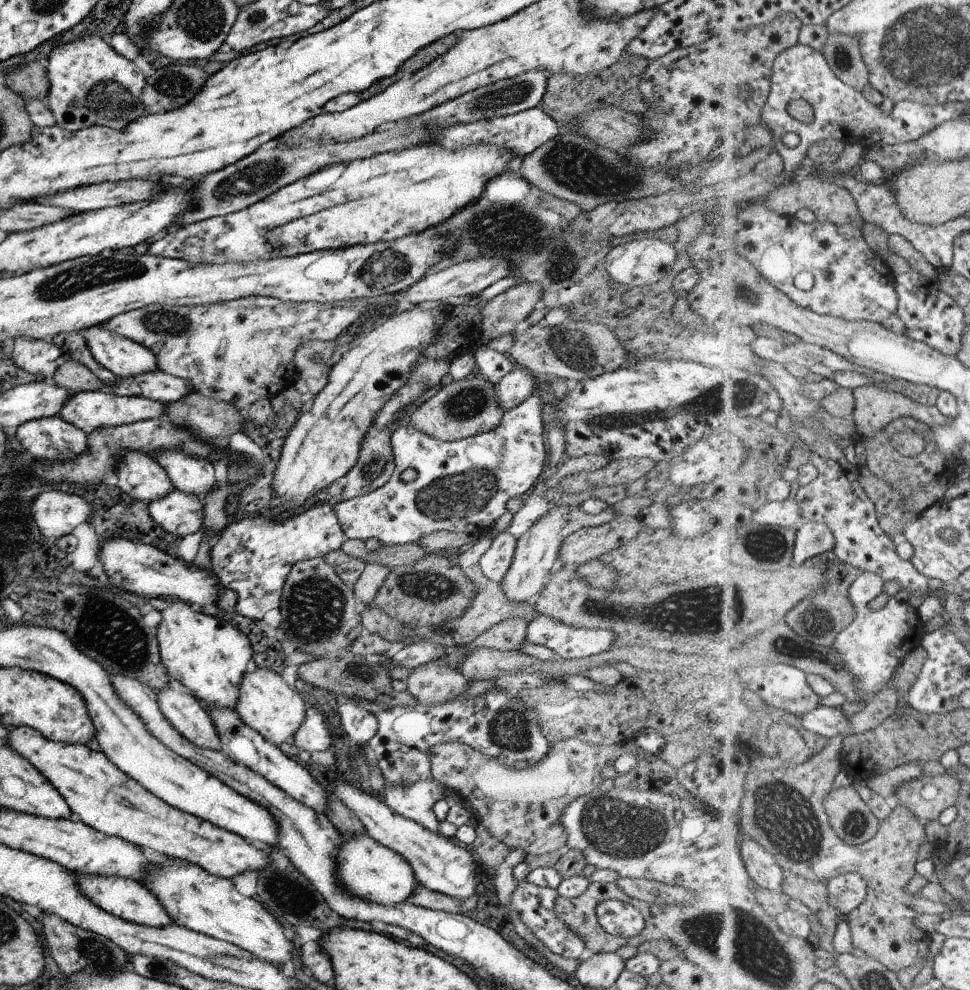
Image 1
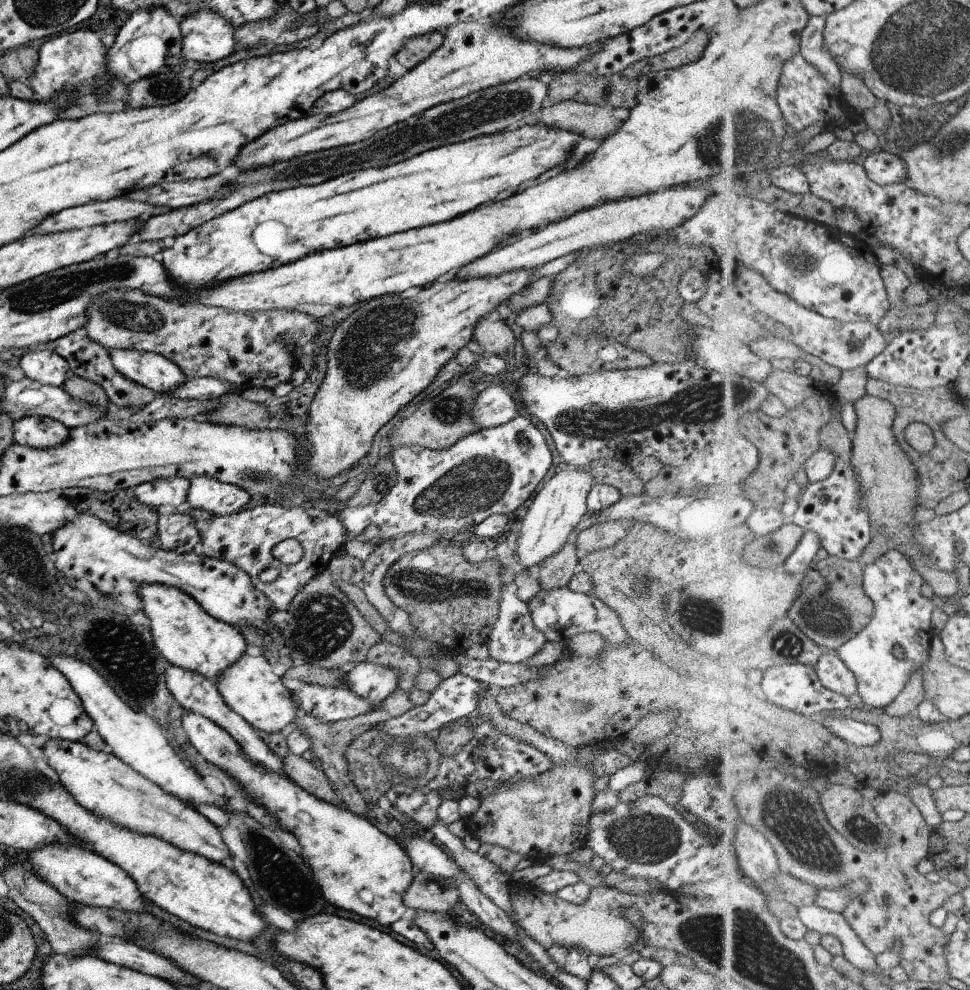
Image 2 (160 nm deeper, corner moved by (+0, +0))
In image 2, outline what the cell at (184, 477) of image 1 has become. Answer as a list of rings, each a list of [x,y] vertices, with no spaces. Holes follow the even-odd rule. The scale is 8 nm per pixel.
[[[191,476],[185,494],[185,507],[205,510],[212,515],[229,515],[241,510],[251,495],[233,484],[219,482],[211,476]]]

